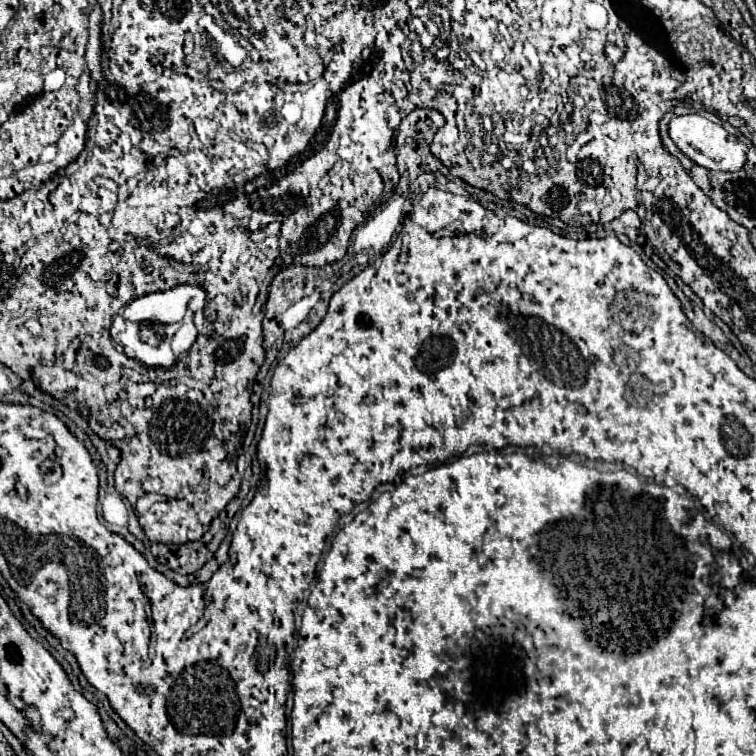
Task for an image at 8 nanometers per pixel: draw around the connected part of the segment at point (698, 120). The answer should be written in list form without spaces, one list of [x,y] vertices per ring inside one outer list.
[[[686,114],[686,116],[674,116],[668,124],[668,134],[672,142],[678,146],[682,154],[686,154],[692,162],[706,170],[740,170],[746,162],[746,146],[726,132],[722,126],[698,116],[698,114]]]

